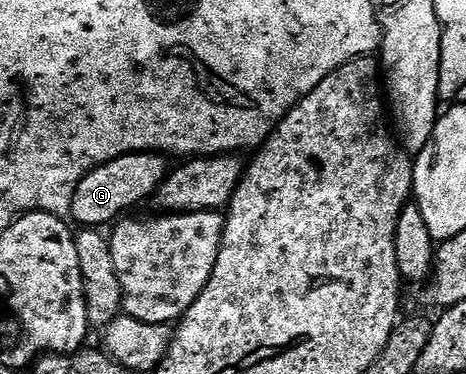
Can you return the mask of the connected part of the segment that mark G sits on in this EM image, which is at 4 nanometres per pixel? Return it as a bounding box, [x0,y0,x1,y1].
[69,152,171,228]

